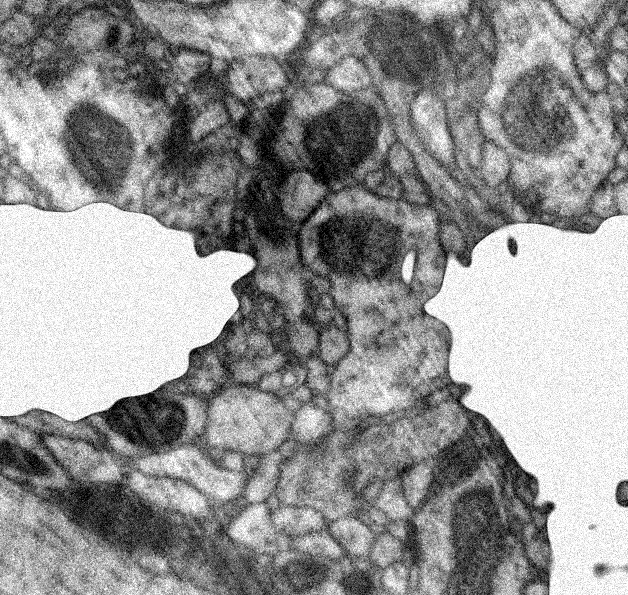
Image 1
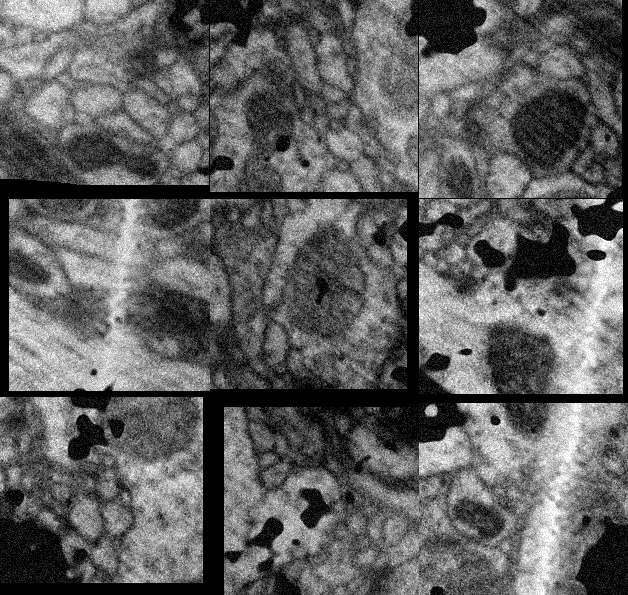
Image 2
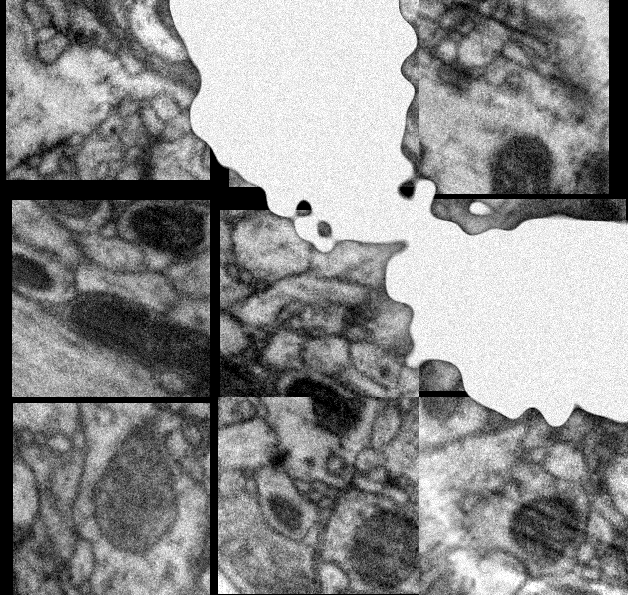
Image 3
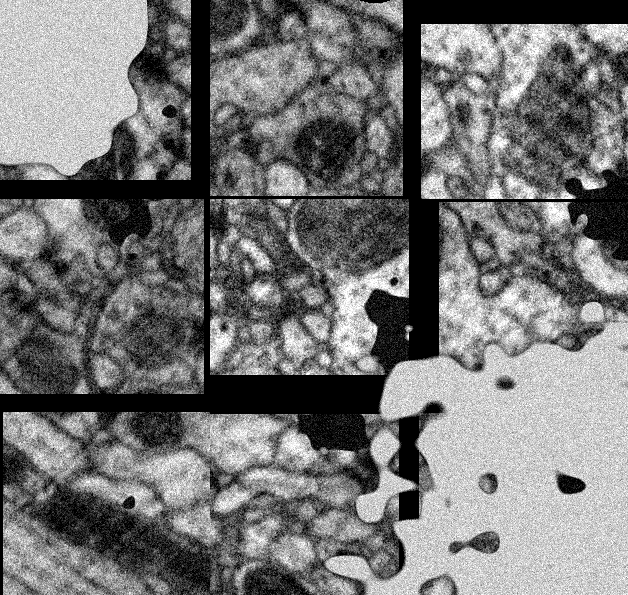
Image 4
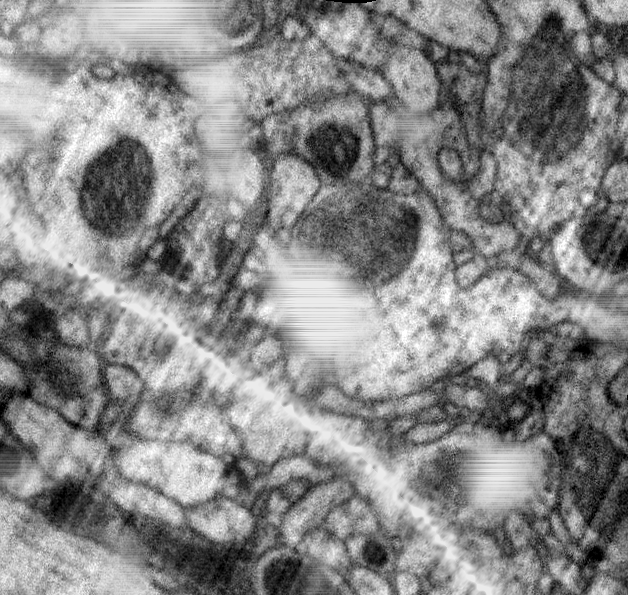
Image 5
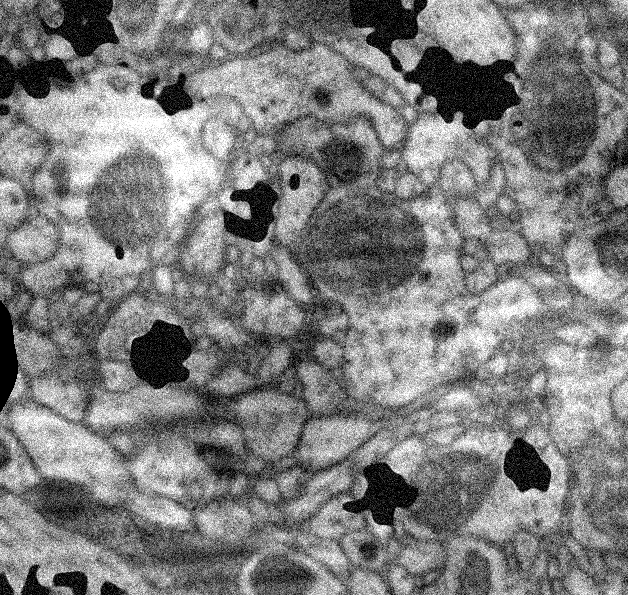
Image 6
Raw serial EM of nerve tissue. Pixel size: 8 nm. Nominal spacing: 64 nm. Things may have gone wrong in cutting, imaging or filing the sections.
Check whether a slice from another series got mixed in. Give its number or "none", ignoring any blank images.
none

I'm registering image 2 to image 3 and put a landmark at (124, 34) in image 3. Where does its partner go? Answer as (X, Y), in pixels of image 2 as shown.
(350, 458)

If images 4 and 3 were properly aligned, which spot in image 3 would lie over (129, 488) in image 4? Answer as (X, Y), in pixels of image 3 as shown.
(144, 289)

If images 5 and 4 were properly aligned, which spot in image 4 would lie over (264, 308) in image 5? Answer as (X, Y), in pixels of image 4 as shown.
(261, 290)

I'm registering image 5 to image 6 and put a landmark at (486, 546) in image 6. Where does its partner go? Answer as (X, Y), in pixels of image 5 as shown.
(478, 542)

